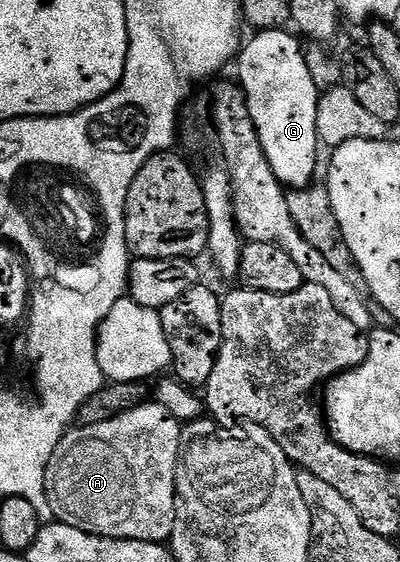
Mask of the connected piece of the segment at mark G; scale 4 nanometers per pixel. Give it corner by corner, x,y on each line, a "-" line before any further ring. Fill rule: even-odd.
289,29
261,30
243,45
238,56
238,82
250,108
267,162
281,185
305,189
311,185
318,164
317,104
320,88
310,76
301,39

